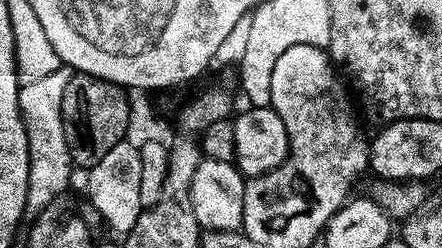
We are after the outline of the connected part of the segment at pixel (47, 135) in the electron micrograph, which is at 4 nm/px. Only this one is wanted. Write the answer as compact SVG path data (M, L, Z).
M61 64L56 72L34 84L20 87L20 115L26 128L26 140L30 152L30 180L26 192L26 210L35 216L52 202L68 186L74 167L70 148L66 144L66 132L62 128L62 92L66 92L66 84L70 84L73 76L71 66Z

